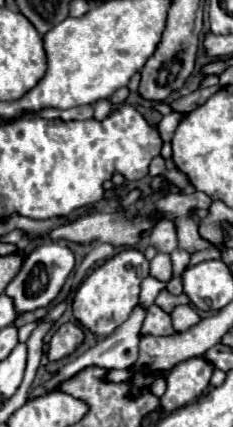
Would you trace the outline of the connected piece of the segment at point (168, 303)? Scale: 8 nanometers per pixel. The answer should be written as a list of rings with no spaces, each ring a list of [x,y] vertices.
[[[161,291],[161,293],[159,293],[159,297],[155,299],[155,303],[157,303],[157,305],[163,309],[163,311],[171,313],[175,305],[189,303],[189,297],[187,297],[187,295],[179,295],[179,297],[175,297],[175,295],[171,295],[169,291]]]

